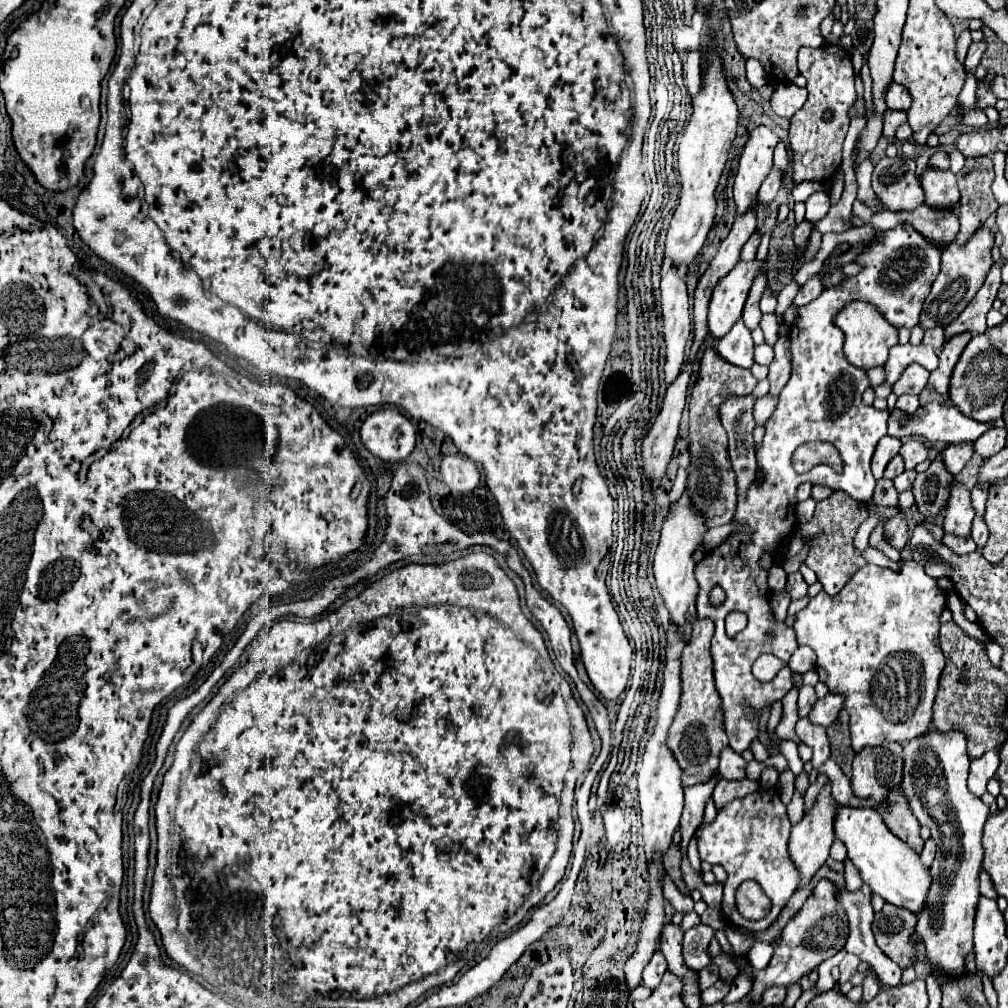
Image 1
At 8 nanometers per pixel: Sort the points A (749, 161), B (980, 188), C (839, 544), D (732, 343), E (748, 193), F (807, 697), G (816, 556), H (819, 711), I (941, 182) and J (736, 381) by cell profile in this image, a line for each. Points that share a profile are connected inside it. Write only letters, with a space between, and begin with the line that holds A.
A E
B
C G
D
F
H
I
J

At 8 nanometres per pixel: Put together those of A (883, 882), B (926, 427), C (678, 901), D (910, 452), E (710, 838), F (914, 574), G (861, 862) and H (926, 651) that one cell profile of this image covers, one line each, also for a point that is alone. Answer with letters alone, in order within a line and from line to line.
A G
B
C
D
E
F H

